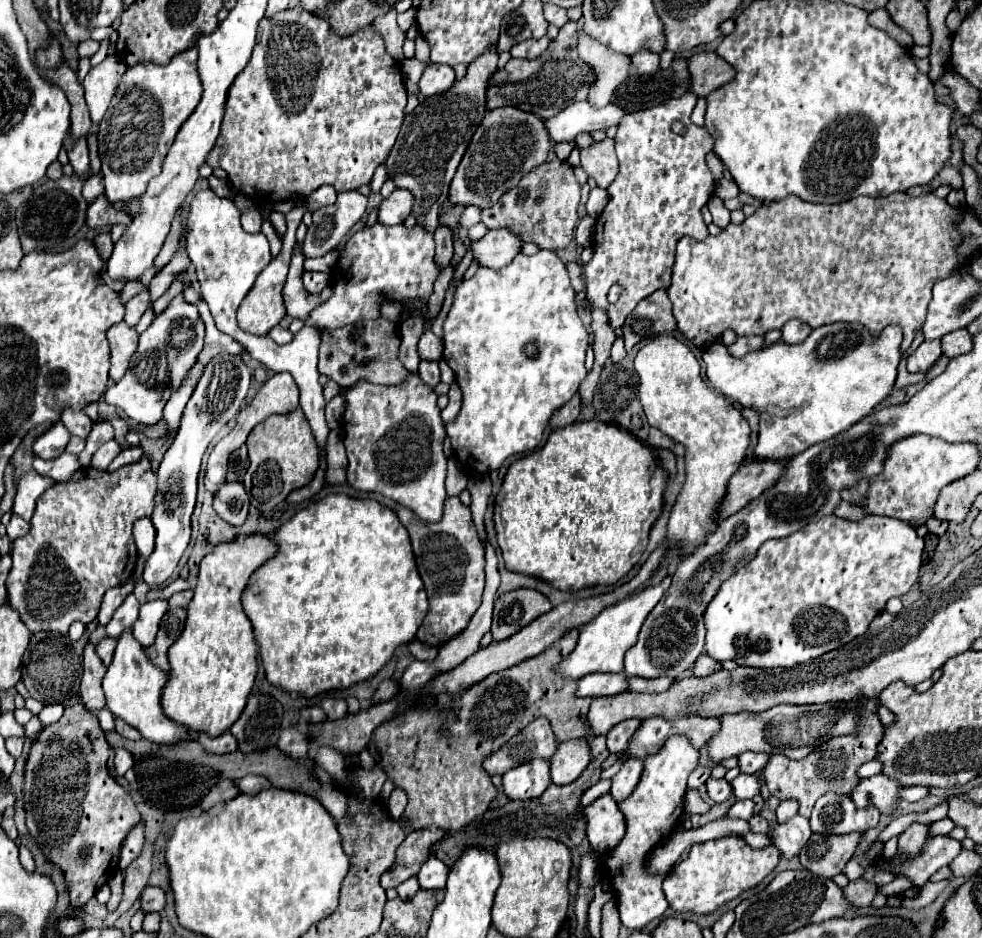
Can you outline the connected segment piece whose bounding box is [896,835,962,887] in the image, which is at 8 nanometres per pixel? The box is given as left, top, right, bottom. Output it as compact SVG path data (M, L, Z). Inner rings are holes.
M938 835L926 843L926 849L918 859L906 861L902 871L896 875L906 875L916 887L922 887L928 883L932 873L936 873L944 865L950 865L960 851L962 851L960 841L956 841L950 835Z

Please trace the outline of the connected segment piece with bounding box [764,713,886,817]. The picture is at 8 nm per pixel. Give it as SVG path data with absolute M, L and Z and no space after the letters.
M866 713L858 735L832 737L830 741L826 741L826 749L816 747L806 759L792 761L784 755L772 755L770 757L772 761L770 761L770 765L766 765L766 771L764 771L766 787L780 801L786 801L786 799L798 801L800 815L810 817L816 799L822 797L824 793L834 791L838 795L852 795L852 791L858 787L858 781L860 781L858 767L866 761L872 761L878 755L878 745L884 737L884 731L886 731L886 727L878 719L878 715Z

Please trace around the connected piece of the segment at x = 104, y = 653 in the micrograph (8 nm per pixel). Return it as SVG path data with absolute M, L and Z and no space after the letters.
M104 637L104 639L96 645L96 653L98 653L98 657L102 659L104 665L110 665L114 647L116 647L116 639L112 639L112 637Z

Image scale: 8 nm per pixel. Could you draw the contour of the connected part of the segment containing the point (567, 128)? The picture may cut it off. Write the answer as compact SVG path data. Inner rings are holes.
M576 103L576 107L568 107L560 115L546 119L546 129L548 129L548 135L556 143L560 143L560 141L570 143L582 131L592 133L596 129L608 129L612 125L618 125L624 115L626 115L626 111L618 105L590 109L590 105L586 105L586 103Z

